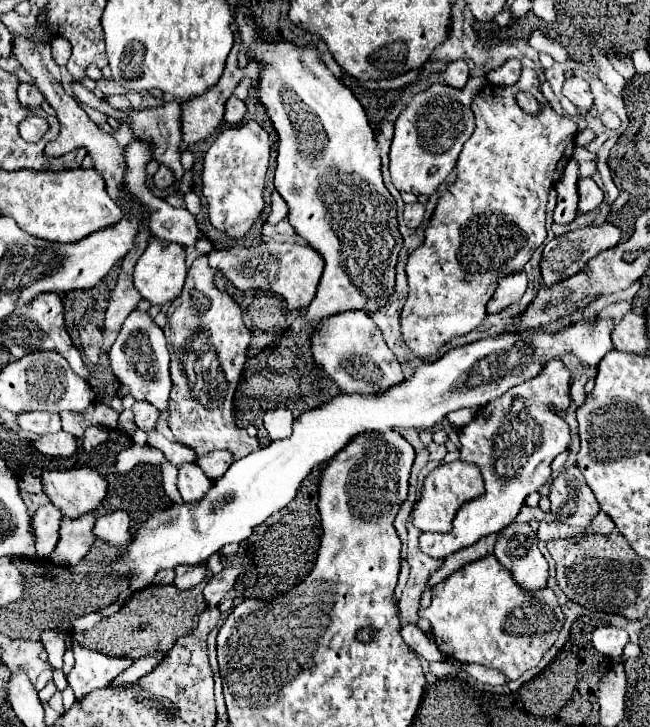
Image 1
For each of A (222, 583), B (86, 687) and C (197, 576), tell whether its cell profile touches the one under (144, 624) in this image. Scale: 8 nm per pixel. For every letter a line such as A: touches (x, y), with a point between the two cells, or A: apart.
A: touches (204, 598)
B: touches (114, 656)
C: touches (184, 589)

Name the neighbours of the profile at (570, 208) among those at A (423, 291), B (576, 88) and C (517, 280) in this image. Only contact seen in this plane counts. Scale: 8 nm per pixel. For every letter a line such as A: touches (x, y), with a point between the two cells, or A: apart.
A: touches (562, 171)
B: apart
C: apart

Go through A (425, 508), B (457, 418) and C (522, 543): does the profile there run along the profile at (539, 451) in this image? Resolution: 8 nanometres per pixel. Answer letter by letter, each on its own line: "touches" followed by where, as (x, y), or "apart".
A: touches (466, 501)
B: touches (470, 421)
C: touches (505, 527)

